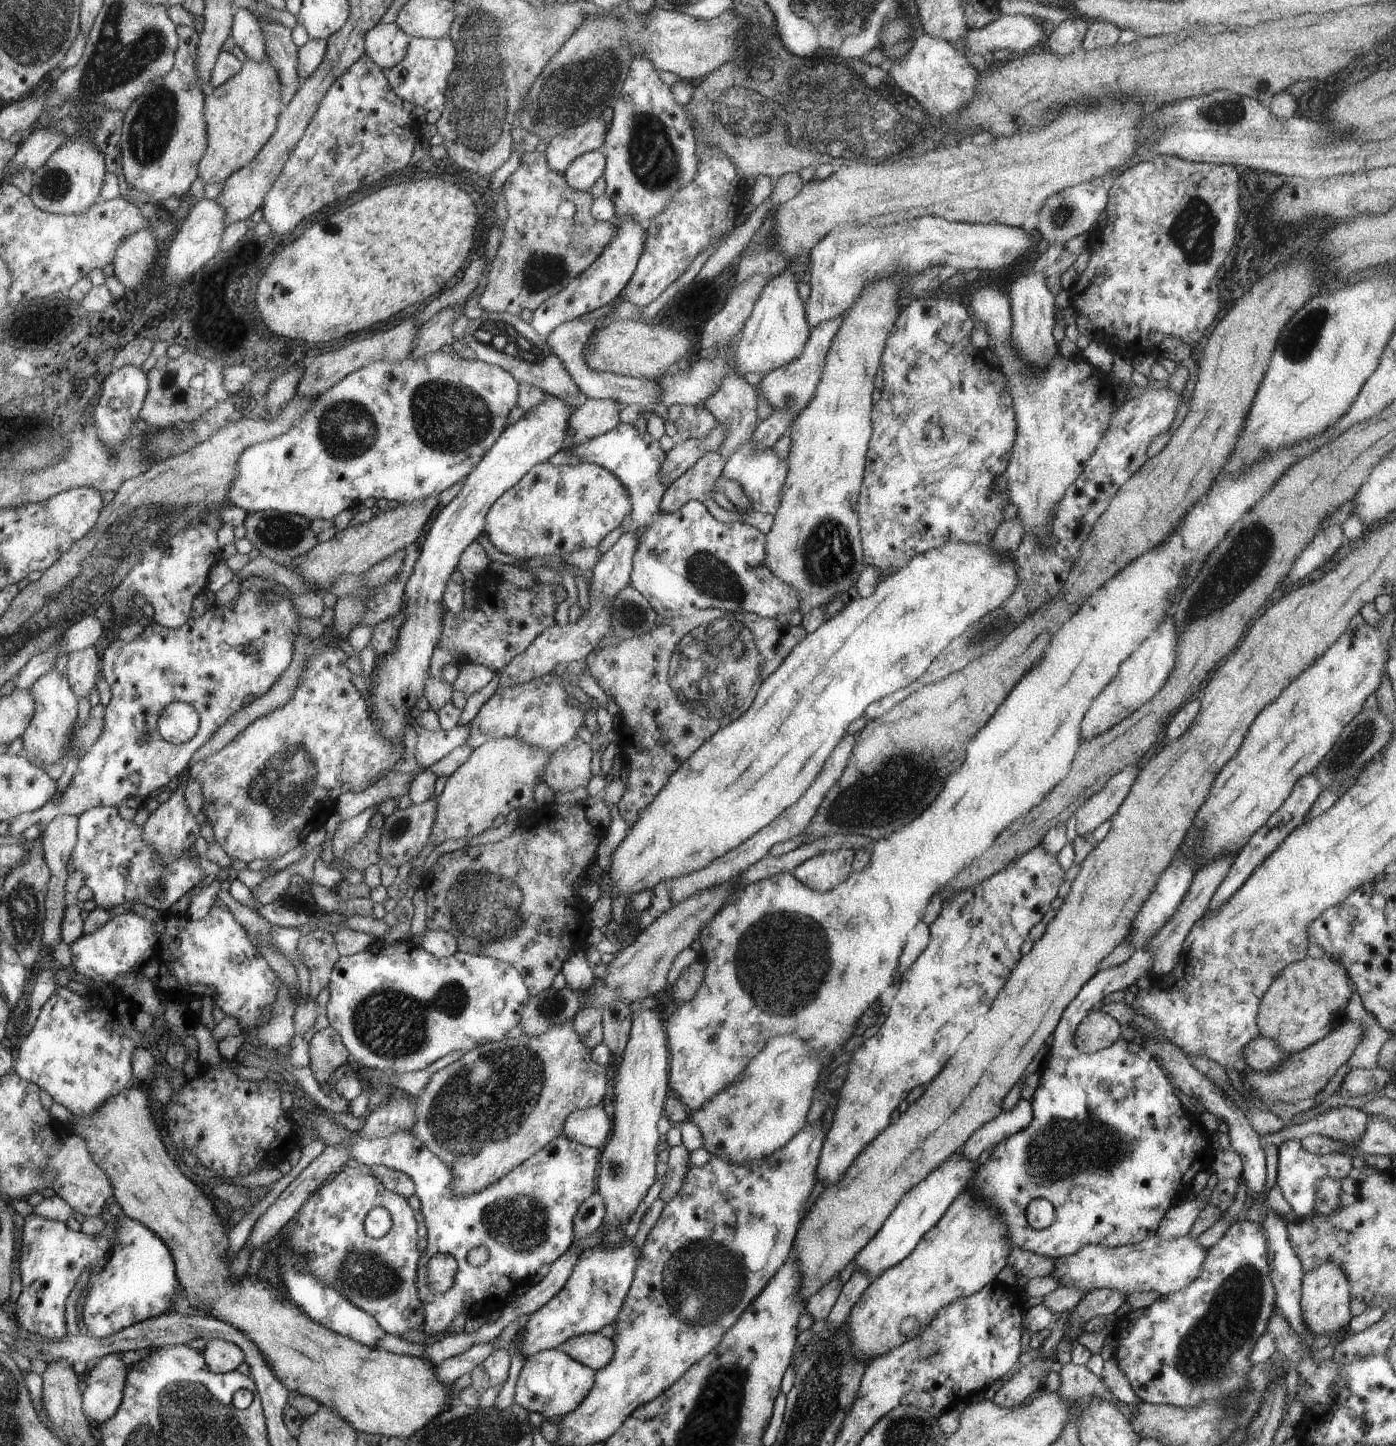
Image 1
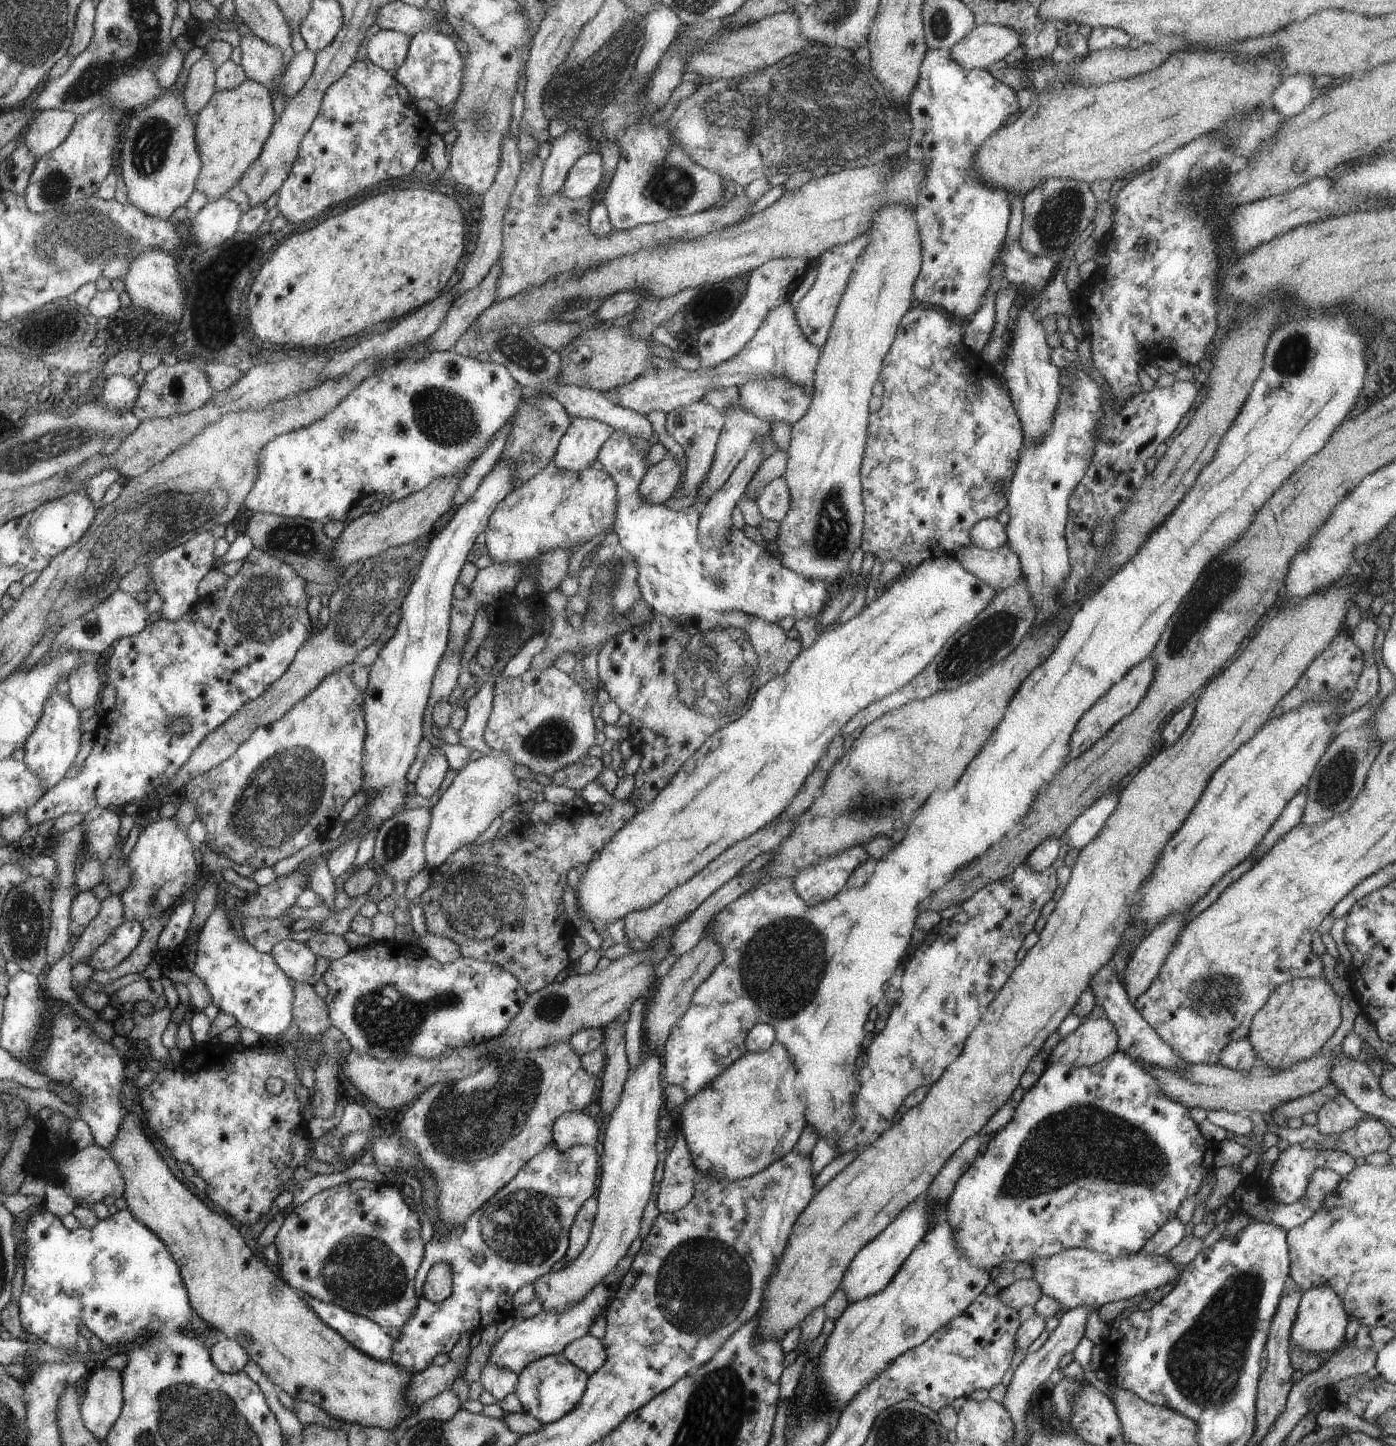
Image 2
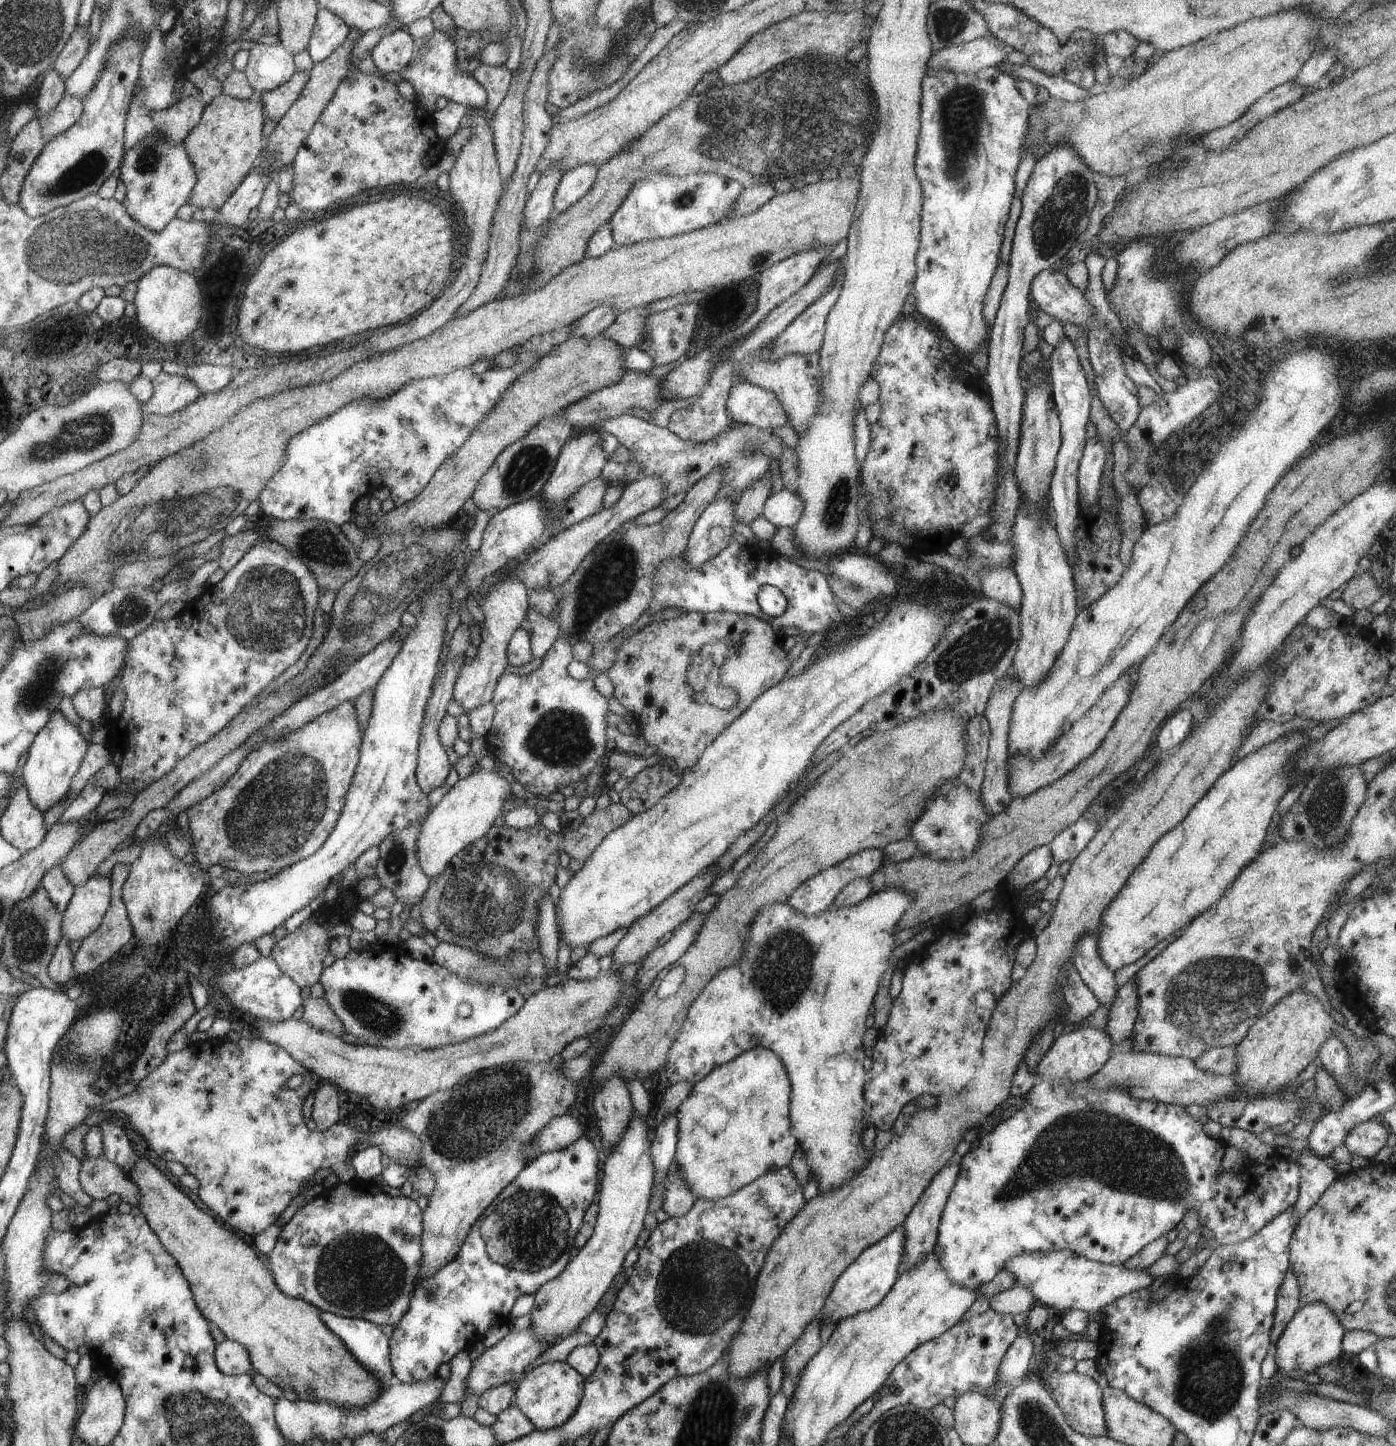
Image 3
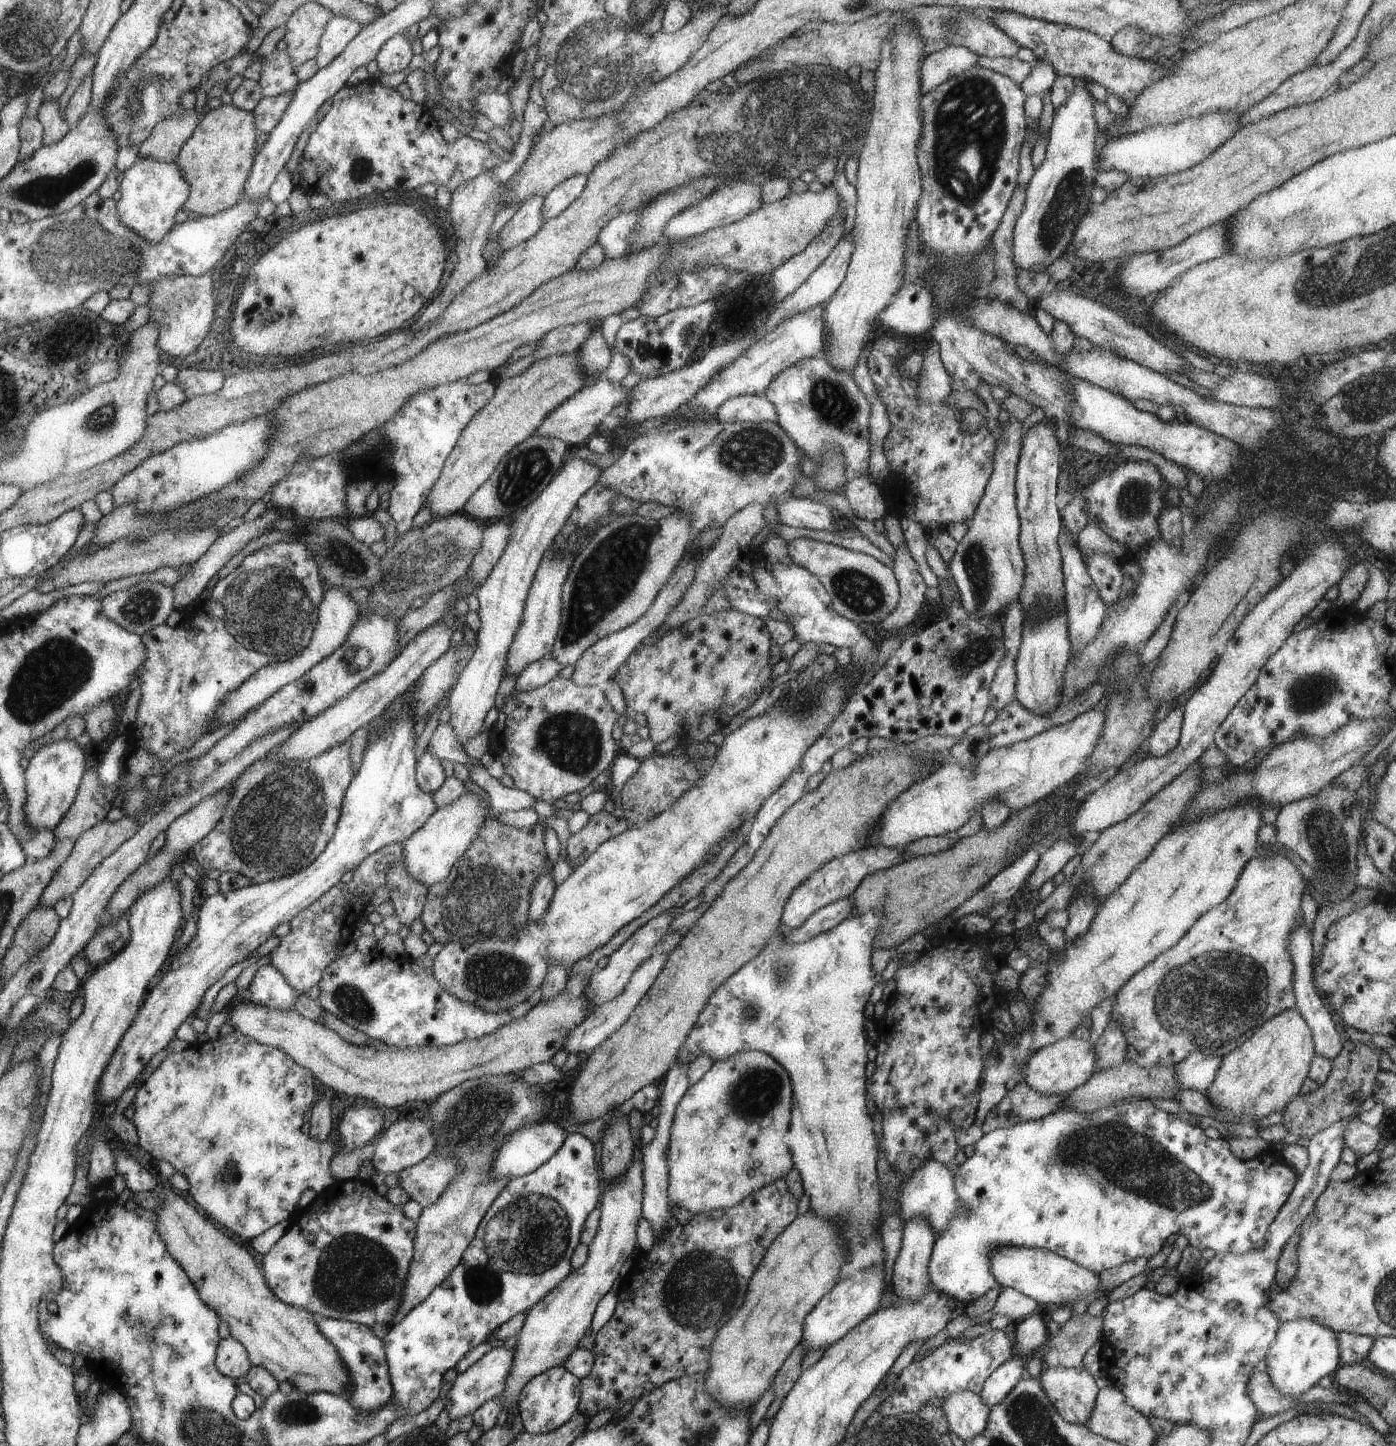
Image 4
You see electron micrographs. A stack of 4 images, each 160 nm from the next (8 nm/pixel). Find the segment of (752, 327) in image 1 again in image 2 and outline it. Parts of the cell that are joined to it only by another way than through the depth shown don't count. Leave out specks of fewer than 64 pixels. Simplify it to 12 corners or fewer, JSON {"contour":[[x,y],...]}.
{"contour":[[788,301],[730,360],[650,366],[602,394],[645,416],[719,387],[789,380],[812,394],[821,349]]}

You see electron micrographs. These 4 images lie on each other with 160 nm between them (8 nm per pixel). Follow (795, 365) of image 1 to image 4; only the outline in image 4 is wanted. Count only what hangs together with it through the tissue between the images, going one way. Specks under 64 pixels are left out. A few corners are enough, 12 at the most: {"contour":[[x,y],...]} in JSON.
{"contour":[[766,396],[729,398],[714,415],[720,422],[776,422]]}

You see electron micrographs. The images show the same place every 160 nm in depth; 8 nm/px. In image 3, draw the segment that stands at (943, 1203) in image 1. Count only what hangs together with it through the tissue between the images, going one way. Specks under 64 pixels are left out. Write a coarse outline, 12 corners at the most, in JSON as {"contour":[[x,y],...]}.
{"contour":[[890,1231],[838,1277],[817,1318],[872,1310],[899,1277],[905,1232]]}

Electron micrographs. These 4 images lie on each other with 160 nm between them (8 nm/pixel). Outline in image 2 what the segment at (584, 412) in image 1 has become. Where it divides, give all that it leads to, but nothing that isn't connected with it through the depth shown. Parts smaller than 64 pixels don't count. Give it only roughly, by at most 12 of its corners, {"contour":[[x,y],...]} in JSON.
{"contour":[[574,417],[554,466],[583,471],[597,460],[615,430]]}

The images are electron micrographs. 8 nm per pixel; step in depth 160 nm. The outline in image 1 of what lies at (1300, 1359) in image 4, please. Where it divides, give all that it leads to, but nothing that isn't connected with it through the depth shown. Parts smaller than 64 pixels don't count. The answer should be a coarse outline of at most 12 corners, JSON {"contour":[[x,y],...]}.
{"contour":[[1327,1262],[1302,1279],[1303,1321],[1314,1339],[1352,1318],[1349,1282]]}

